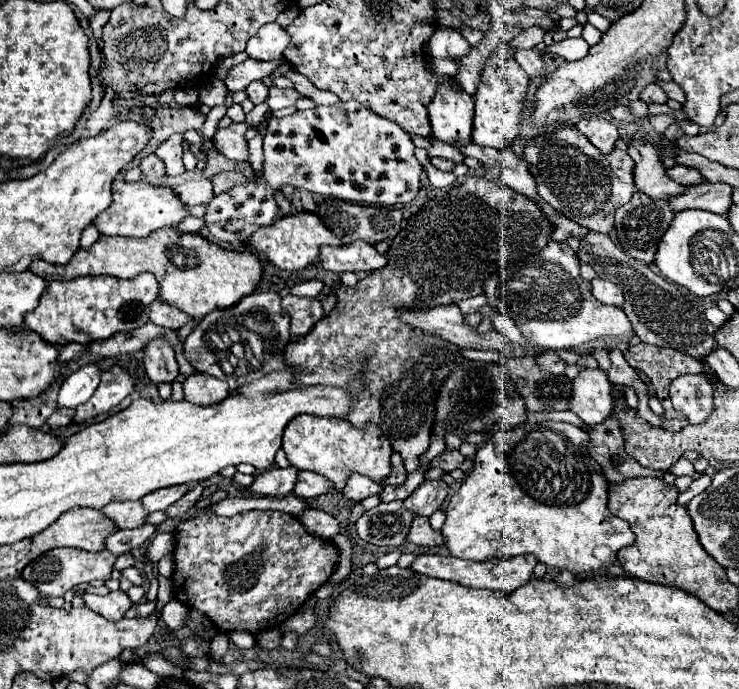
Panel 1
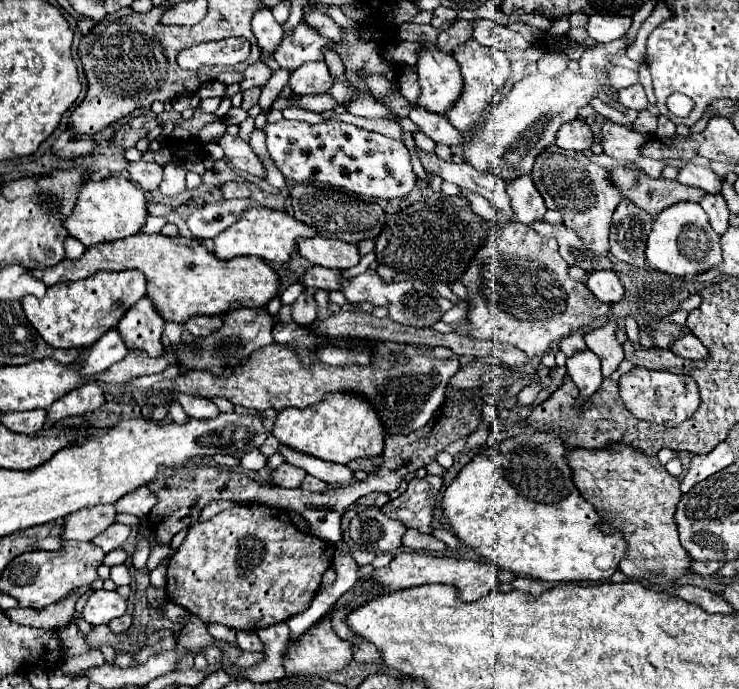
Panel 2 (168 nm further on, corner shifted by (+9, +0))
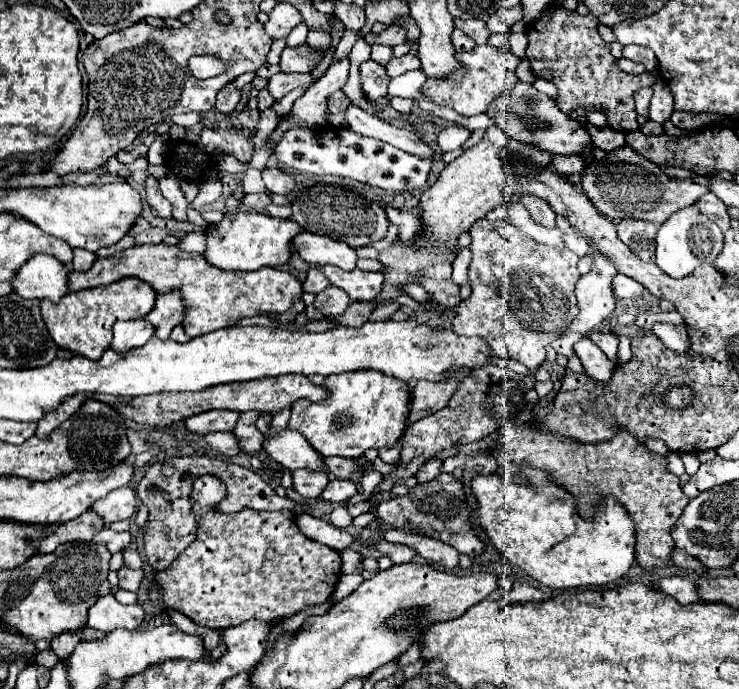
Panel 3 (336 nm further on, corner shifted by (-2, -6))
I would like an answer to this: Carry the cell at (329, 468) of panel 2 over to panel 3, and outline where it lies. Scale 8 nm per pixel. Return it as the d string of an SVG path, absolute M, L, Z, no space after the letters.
M270 424L268 438L264 438L262 448L268 452L268 456L276 464L280 464L282 468L288 468L290 472L298 468L326 472L322 456L316 454L316 450L312 450L312 446L308 446L308 442L296 430L290 430L290 428L278 430Z

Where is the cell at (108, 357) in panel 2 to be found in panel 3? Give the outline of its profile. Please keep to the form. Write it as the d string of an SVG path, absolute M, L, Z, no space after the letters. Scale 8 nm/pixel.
M144 318L120 320L120 322L114 324L112 348L120 350L120 352L126 352L130 348L142 346L154 336L154 332L156 332L156 328L150 326L150 322L146 322Z

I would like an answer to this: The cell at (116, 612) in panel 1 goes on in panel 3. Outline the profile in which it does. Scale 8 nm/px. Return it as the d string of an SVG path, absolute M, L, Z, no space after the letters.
M112 594L100 598L88 612L88 626L108 634L116 628L136 630L144 620L144 610L140 604L124 606Z

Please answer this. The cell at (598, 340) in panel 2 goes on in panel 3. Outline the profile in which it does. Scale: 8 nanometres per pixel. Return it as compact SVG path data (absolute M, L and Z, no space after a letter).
M592 332L588 336L596 346L602 348L602 352L610 358L616 360L616 352L618 352L618 338L614 334L604 334L604 332Z

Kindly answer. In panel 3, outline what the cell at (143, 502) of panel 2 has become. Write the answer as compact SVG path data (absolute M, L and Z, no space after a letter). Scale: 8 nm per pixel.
M122 486L122 488L112 490L112 494L108 494L106 498L94 502L90 508L108 526L112 522L132 518L136 514L136 510L138 510L138 504L140 504L140 500L136 498L134 490L130 486Z

